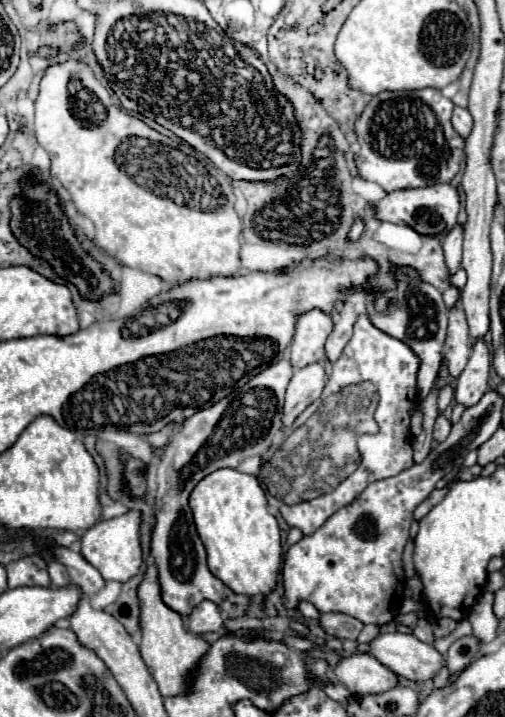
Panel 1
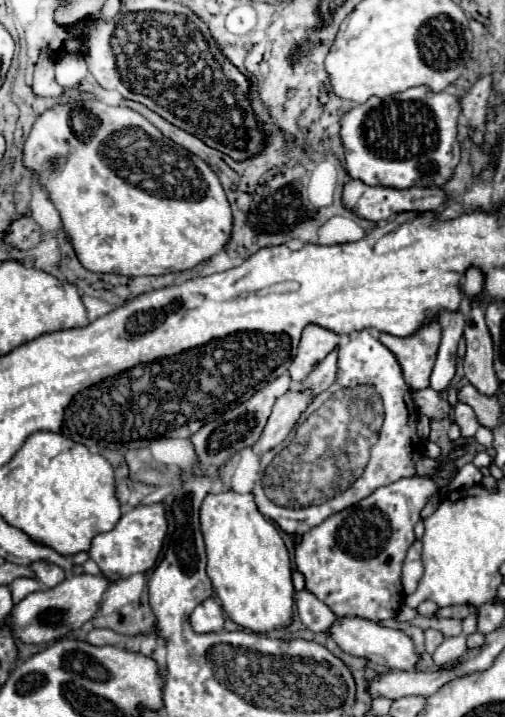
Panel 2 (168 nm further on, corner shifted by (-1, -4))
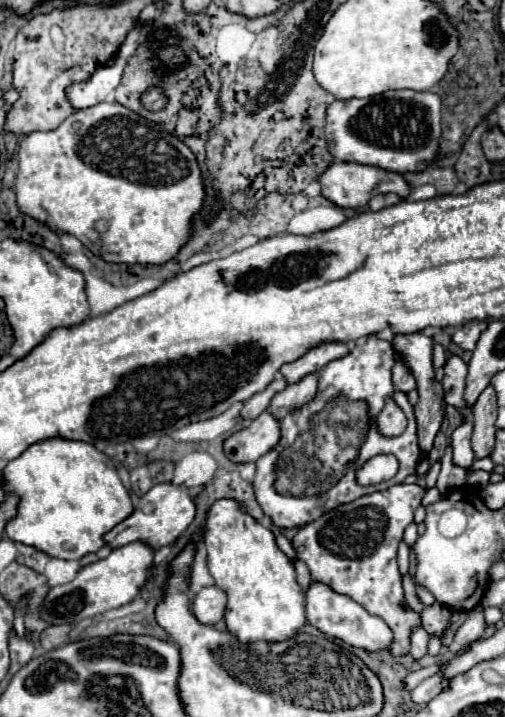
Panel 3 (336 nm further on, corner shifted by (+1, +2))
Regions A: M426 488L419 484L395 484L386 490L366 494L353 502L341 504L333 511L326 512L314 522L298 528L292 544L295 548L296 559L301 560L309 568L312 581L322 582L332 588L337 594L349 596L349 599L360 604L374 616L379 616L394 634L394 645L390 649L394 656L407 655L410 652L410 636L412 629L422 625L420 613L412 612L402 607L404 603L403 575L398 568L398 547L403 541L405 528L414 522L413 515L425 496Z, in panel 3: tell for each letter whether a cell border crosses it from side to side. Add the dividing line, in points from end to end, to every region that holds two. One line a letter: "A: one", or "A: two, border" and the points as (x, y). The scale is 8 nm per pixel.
A: one

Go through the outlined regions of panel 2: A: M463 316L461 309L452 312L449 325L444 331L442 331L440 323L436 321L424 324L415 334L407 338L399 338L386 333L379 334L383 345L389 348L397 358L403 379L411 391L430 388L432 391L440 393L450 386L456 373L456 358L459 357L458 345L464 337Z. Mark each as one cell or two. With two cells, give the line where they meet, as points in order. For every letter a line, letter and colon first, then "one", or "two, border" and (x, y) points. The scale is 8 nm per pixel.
A: two, border (442, 331), (429, 376), (429, 387)

